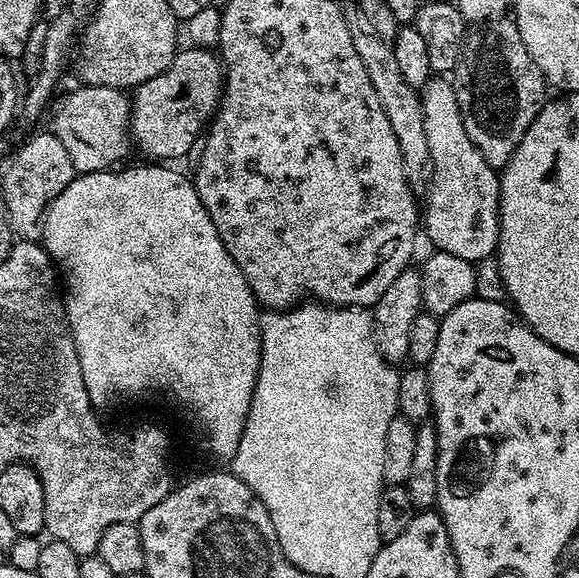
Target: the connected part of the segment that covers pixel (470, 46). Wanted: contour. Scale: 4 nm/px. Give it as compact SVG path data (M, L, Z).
M509 17L496 18L475 30L478 31L475 34L473 31L465 39L462 56L458 59L456 67L458 78L456 77L457 85L454 87L456 104L460 104L460 116L464 120L464 128L472 144L476 144L480 156L484 156L484 160L490 166L501 168L508 164L524 132L528 132L532 120L547 101L548 83L540 68L536 68L536 60L528 56L528 48L524 48L524 40L520 40L518 26Z

